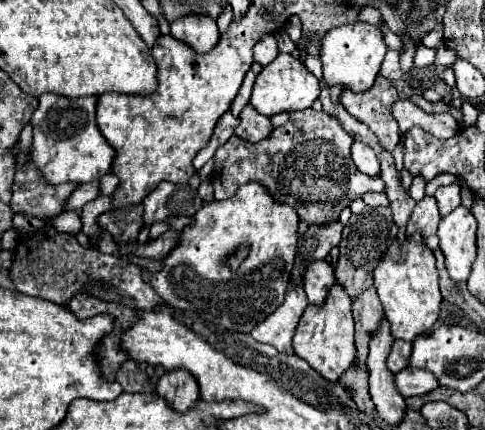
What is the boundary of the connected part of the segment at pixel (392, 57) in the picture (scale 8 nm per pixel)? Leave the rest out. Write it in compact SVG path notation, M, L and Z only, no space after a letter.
M395 49L387 51L383 65L381 65L381 75L389 81L397 81L397 79L403 77L403 71L401 71L401 65L399 65L399 51L395 51Z

